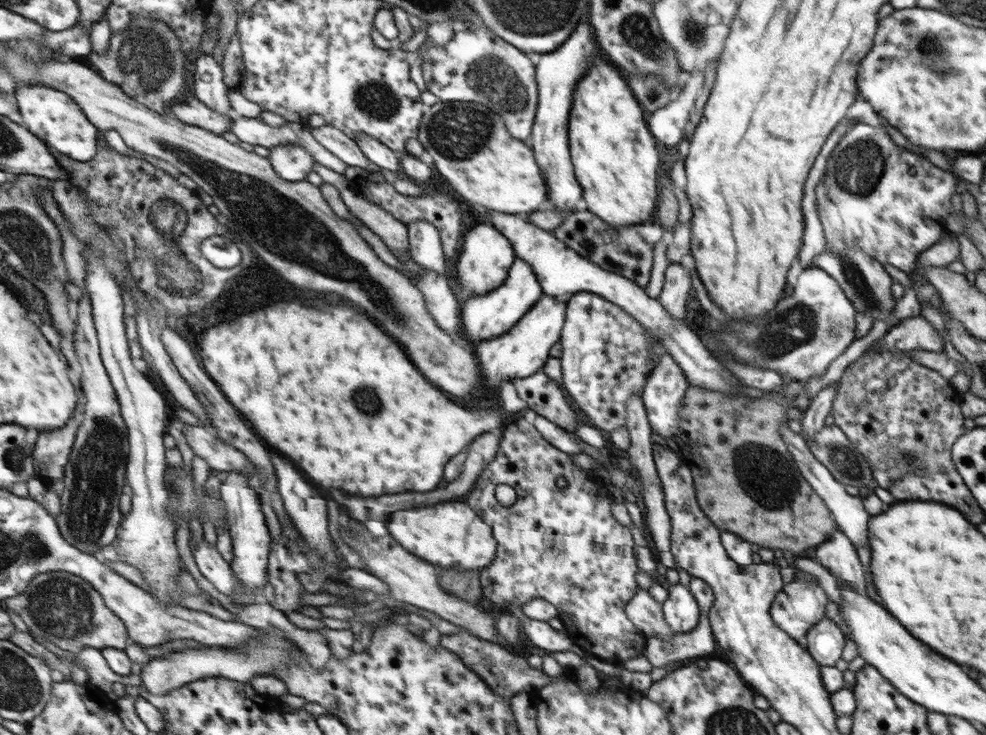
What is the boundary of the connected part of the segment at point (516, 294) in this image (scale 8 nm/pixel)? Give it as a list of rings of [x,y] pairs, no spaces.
[[[516,258],[514,270],[509,270],[510,282],[504,282],[493,292],[484,296],[470,297],[461,304],[461,321],[464,328],[464,338],[470,340],[488,340],[493,337],[500,337],[510,331],[510,328],[517,324],[527,312],[533,308],[541,296],[544,288],[538,282],[537,275],[534,274],[533,267],[521,258]]]

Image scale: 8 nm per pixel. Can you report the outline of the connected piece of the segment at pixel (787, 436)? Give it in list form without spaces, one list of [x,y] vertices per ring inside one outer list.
[[[787,422],[782,423],[780,427],[781,437],[788,444],[790,454],[793,455],[793,459],[797,462],[798,467],[801,468],[802,475],[805,476],[806,481],[817,491],[817,494],[820,495],[826,506],[832,511],[833,518],[836,520],[836,526],[842,529],[842,532],[852,541],[856,548],[860,544],[868,544],[867,524],[871,515],[864,508],[863,498],[847,493],[845,485],[837,482],[828,471],[828,468],[812,454],[802,434],[794,433],[788,427]]]

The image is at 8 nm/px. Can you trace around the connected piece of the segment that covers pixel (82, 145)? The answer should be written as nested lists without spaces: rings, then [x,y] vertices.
[[[45,84],[22,85],[17,90],[20,110],[24,117],[24,124],[44,140],[49,146],[57,148],[60,152],[80,160],[88,162],[97,157],[99,151],[98,134],[100,129],[96,128],[86,111],[76,102],[76,99],[61,90]]]

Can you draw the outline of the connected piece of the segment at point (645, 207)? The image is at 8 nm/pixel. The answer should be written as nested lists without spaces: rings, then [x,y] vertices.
[[[596,55],[592,65],[585,69],[584,76],[580,77],[573,92],[573,108],[570,113],[570,150],[574,152],[573,166],[578,166],[578,178],[582,186],[586,186],[586,202],[588,210],[599,216],[613,229],[618,227],[630,227],[634,224],[644,224],[652,218],[658,200],[658,164],[660,156],[656,150],[654,136],[648,130],[648,124],[644,120],[644,112],[630,92],[626,80],[620,76],[620,72],[610,66],[604,58]]]

